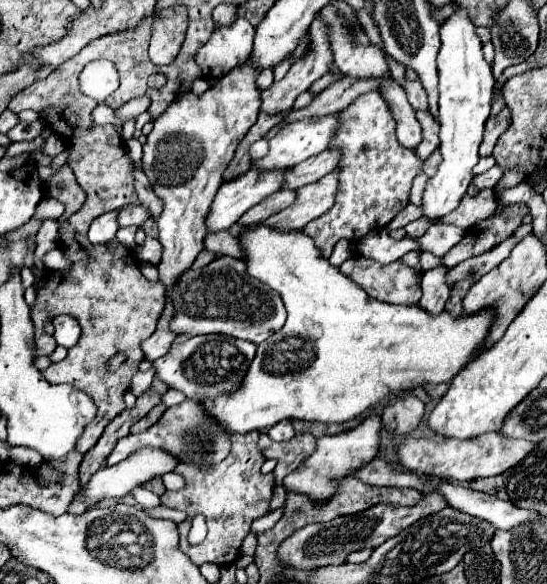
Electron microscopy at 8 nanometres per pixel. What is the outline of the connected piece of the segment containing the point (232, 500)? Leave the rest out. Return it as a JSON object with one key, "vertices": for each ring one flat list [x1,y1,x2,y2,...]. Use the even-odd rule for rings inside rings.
{"vertices":[[245,433,245,435,233,435,233,453,225,461,221,461,217,467,211,469,197,469,195,465,185,465,185,471,181,467,181,475,185,477,185,487,181,491,165,491,161,495,161,503,171,509,181,509,187,513,187,519,179,523,181,529,181,551,189,555,189,559,195,565,203,563,217,563,217,565,229,565,235,563,239,557,239,547,243,537,249,533,251,523,263,515,269,513,269,501,273,497,275,479,273,475,263,475,259,469,265,461,261,451,257,449,259,433],[195,515,205,515,207,519,207,539,201,545,189,545,187,543,187,531,191,527,191,521]]}

